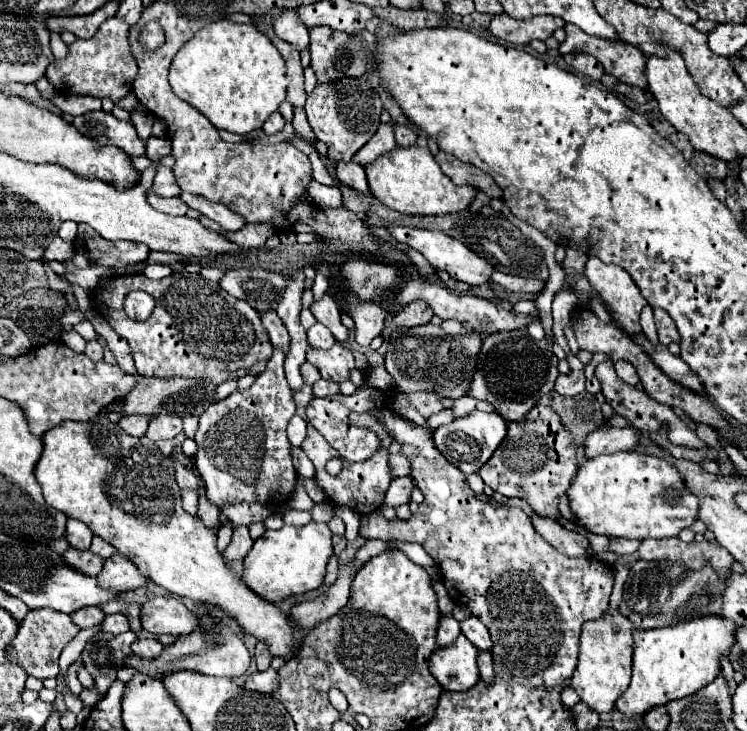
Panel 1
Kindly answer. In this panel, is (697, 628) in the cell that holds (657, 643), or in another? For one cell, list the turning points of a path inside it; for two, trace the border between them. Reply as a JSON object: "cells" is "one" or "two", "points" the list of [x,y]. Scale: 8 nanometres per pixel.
{"cells":"one","points":[[677,641]]}

